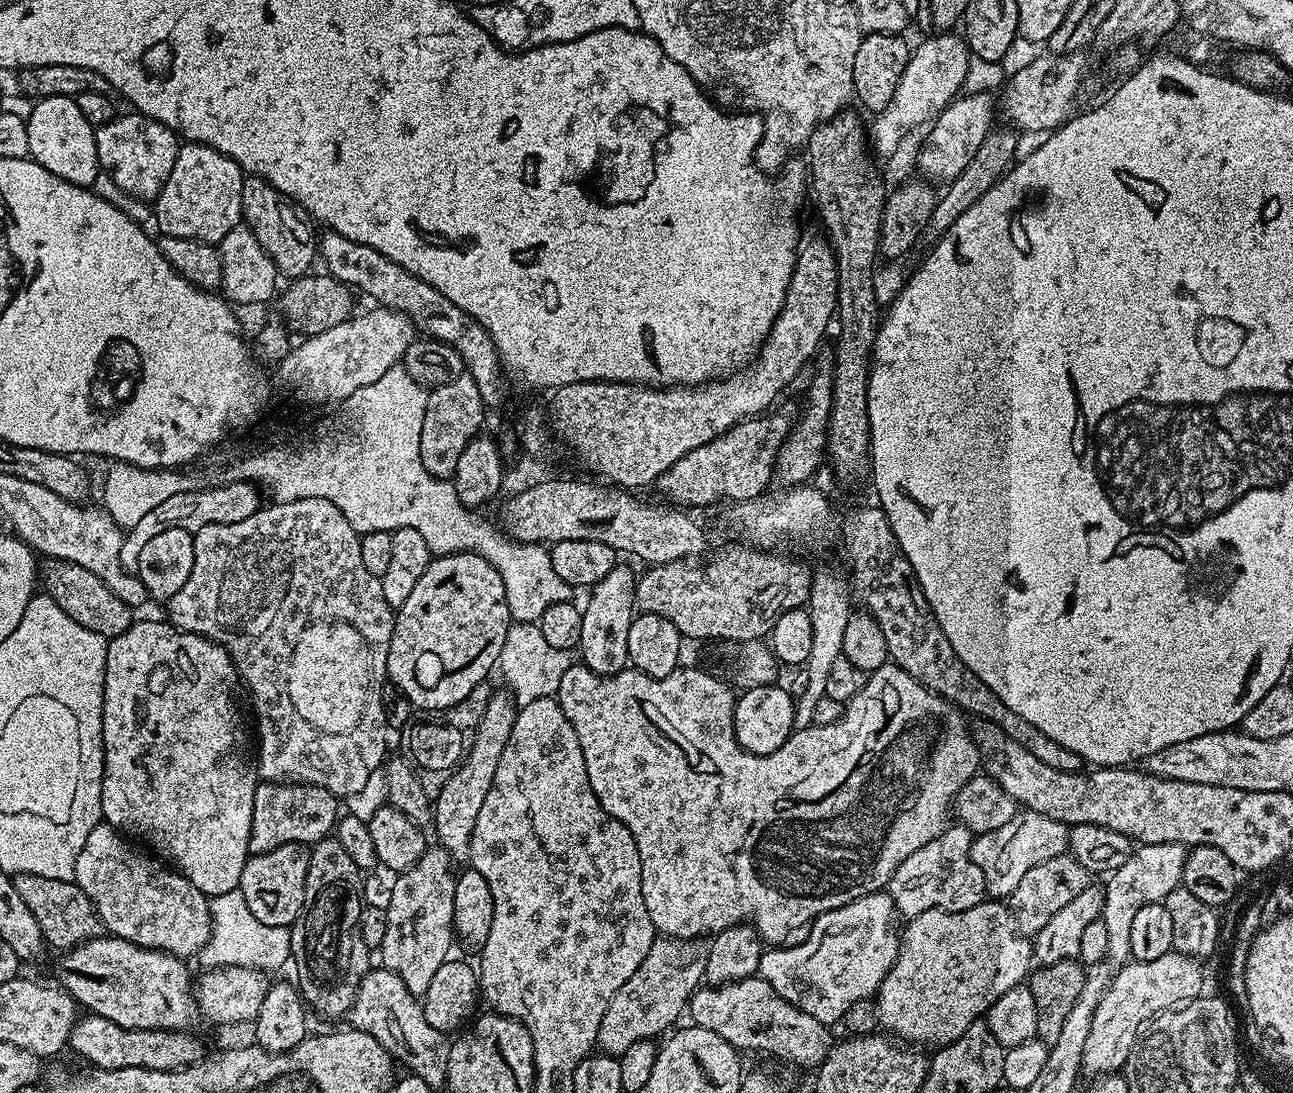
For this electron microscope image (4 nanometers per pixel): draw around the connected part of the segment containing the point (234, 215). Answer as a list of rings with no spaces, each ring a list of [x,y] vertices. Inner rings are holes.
[[[191,142],[181,143],[178,150],[178,158],[174,158],[174,170],[170,170],[170,178],[166,178],[166,186],[162,186],[162,190],[156,195],[154,201],[154,224],[157,224],[159,230],[165,236],[173,236],[174,238],[194,238],[201,240],[207,244],[219,245],[222,238],[226,238],[226,234],[230,234],[230,230],[234,230],[234,226],[241,223],[242,220],[242,182],[246,173],[244,169],[238,166],[238,162],[234,162],[226,154],[222,154],[218,150],[214,150],[205,144],[194,144]]]

